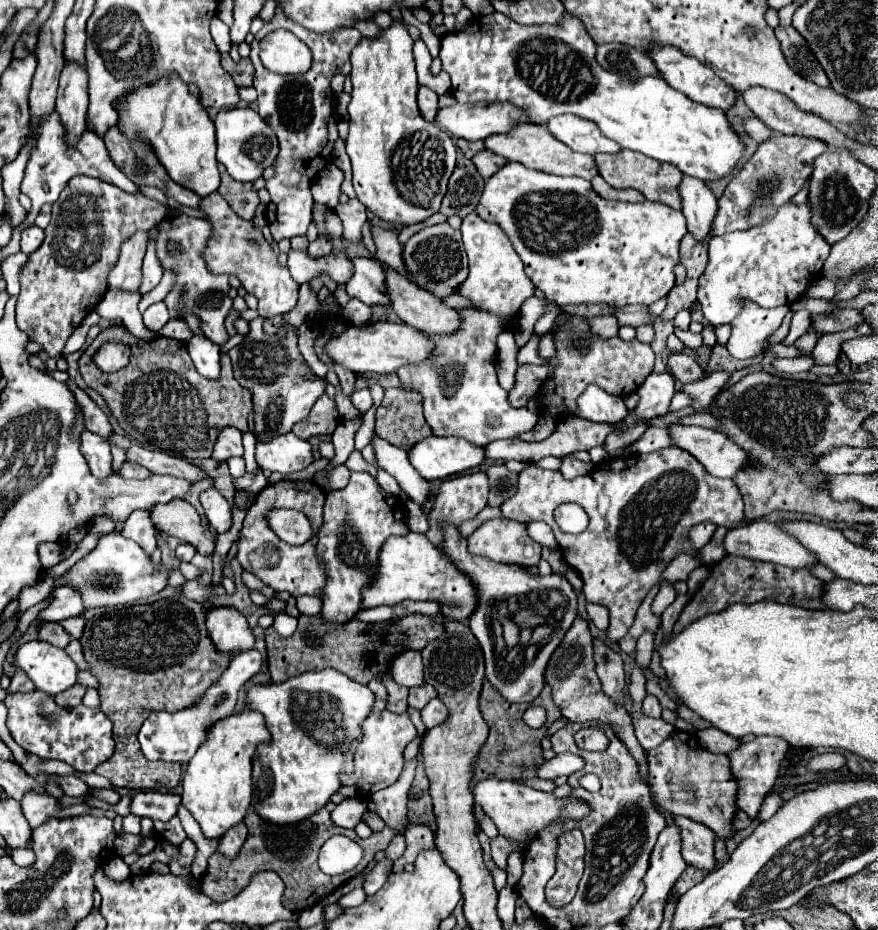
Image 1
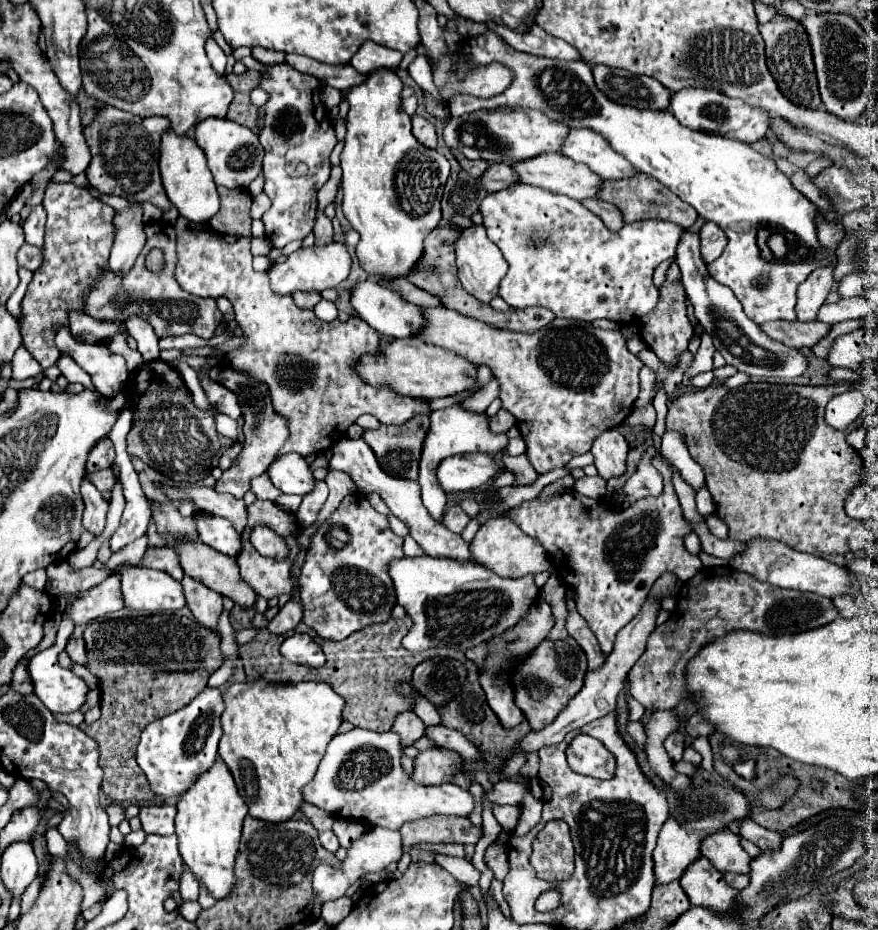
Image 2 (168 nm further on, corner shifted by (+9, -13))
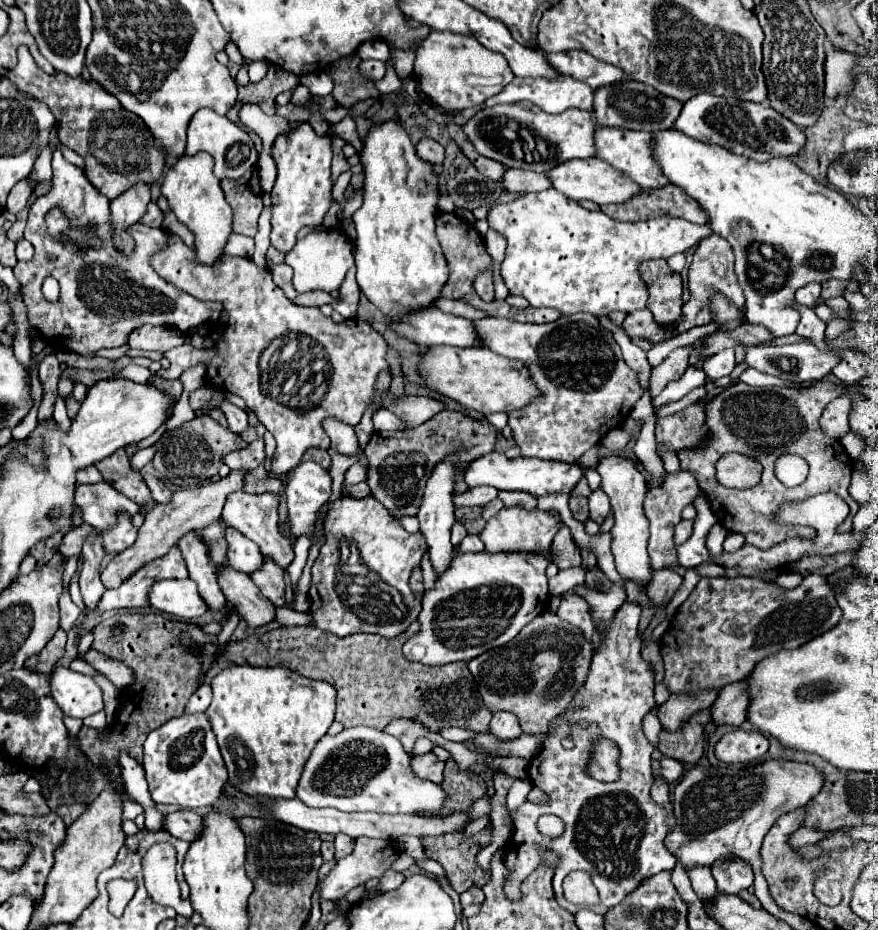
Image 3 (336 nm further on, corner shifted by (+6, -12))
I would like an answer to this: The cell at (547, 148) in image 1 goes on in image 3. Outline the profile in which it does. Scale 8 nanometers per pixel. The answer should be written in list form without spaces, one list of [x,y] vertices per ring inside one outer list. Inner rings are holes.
[[[587,158],[587,160],[567,160],[563,164],[559,164],[557,168],[551,168],[547,172],[553,188],[557,188],[559,192],[563,192],[565,196],[573,198],[573,200],[593,200],[597,204],[619,204],[623,200],[629,200],[635,192],[639,192],[641,188],[629,180],[627,176],[623,176],[621,172],[615,172],[607,162],[597,160],[597,158]]]

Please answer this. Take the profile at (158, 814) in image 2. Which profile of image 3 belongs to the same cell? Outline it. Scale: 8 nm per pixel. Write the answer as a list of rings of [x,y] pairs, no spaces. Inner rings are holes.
[[[179,810],[171,812],[163,820],[163,830],[167,830],[171,836],[179,840],[195,840],[195,836],[201,832],[201,812],[195,810]]]

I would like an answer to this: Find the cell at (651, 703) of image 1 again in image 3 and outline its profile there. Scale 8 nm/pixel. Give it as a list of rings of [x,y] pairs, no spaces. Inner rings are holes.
[[[809,574],[793,588],[781,588],[775,582],[763,582],[757,578],[701,578],[689,598],[677,608],[669,630],[659,642],[659,652],[665,664],[663,684],[673,694],[701,694],[705,690],[717,690],[725,684],[743,680],[757,660],[775,654],[783,648],[797,648],[815,636],[831,630],[841,620],[841,608],[835,602],[833,588],[819,574]]]

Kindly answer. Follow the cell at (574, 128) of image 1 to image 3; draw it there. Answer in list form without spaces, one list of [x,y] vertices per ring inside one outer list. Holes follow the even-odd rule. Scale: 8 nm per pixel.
[[[599,126],[595,130],[595,158],[607,160],[615,170],[627,174],[633,182],[637,182],[641,188],[659,188],[667,184],[669,180],[663,176],[661,168],[655,164],[651,158],[651,148],[649,148],[651,134],[645,132],[635,132],[635,130],[623,130],[623,128],[609,128],[609,126]]]

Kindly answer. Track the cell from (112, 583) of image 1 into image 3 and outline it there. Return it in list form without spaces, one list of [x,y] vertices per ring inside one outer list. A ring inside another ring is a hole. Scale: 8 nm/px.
[[[157,580],[149,590],[149,606],[175,618],[191,620],[207,612],[193,580]]]

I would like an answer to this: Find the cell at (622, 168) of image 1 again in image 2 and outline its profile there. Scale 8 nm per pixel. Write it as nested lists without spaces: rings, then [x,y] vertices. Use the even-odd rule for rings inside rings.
[[[644,173],[634,175],[630,179],[620,179],[620,181],[604,181],[600,199],[616,205],[618,211],[622,213],[624,223],[634,223],[634,221],[644,221],[644,219],[664,219],[664,221],[672,221],[672,223],[678,223],[684,229],[688,229],[698,219],[698,213],[688,203],[684,203],[680,197],[676,197],[668,187],[660,185],[660,181],[656,181]]]

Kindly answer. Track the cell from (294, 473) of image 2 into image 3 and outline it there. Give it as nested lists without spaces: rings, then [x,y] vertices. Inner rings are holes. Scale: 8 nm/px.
[[[301,462],[285,474],[285,494],[295,536],[313,536],[319,508],[331,496],[331,476],[317,462]]]

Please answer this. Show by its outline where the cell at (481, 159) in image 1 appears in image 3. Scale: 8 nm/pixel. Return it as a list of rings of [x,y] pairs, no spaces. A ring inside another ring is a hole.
[[[509,168],[503,174],[503,186],[507,192],[539,192],[539,190],[547,190],[551,188],[551,182],[547,180],[545,174],[537,174],[537,172],[529,172],[529,170],[519,170],[519,168]]]

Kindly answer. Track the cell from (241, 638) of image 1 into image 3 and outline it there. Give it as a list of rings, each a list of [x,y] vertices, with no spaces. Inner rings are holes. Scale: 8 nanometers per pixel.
[[[195,532],[185,534],[177,546],[183,552],[187,570],[191,574],[189,578],[193,582],[197,582],[199,594],[205,600],[205,604],[209,606],[209,610],[211,612],[223,612],[227,600],[225,600],[223,592],[219,590],[215,566],[207,558],[207,546],[201,544],[201,540],[195,536]]]

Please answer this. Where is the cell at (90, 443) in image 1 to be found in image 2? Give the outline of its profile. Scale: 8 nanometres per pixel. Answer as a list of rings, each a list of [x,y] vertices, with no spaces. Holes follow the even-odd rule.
[[[82,481],[82,499],[84,499],[84,519],[82,525],[86,531],[90,531],[94,537],[100,537],[104,527],[106,527],[106,511],[108,503],[104,501],[102,493],[88,481]]]

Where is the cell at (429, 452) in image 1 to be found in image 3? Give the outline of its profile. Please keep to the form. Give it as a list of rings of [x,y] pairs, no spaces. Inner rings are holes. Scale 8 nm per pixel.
[[[489,452],[489,454],[481,456],[479,460],[469,462],[463,468],[461,476],[469,488],[495,486],[497,490],[525,490],[539,498],[549,492],[571,492],[573,486],[583,476],[583,470],[577,464],[563,464],[563,462],[553,462],[553,460],[547,462],[547,460],[539,460],[539,458],[527,458],[527,456],[507,458],[505,454]]]

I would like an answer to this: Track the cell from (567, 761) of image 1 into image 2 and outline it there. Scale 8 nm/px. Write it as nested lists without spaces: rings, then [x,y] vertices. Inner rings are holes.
[[[498,781],[492,791],[486,791],[484,795],[490,805],[520,805],[526,791],[514,781]]]

